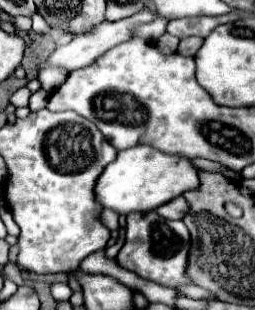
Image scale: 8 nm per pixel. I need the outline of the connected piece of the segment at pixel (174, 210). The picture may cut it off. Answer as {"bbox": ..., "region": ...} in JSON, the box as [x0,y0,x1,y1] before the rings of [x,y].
{"bbox":[156,197,188,219],"region":[[[174,197],[170,203],[164,203],[162,207],[158,207],[156,213],[166,219],[182,219],[188,213],[188,203],[184,197]]]}

